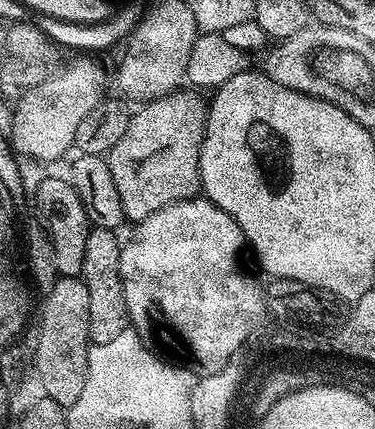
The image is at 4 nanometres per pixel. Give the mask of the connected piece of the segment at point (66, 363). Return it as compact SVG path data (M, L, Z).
M81 276L74 277L70 281L60 279L51 289L45 290L43 297L46 298L42 301L42 318L36 326L38 342L32 369L35 374L38 372L38 381L42 384L41 392L56 403L69 407L72 403L76 403L76 399L80 399L84 391L84 382L88 380L88 351L92 344L88 315L88 287L84 287Z

